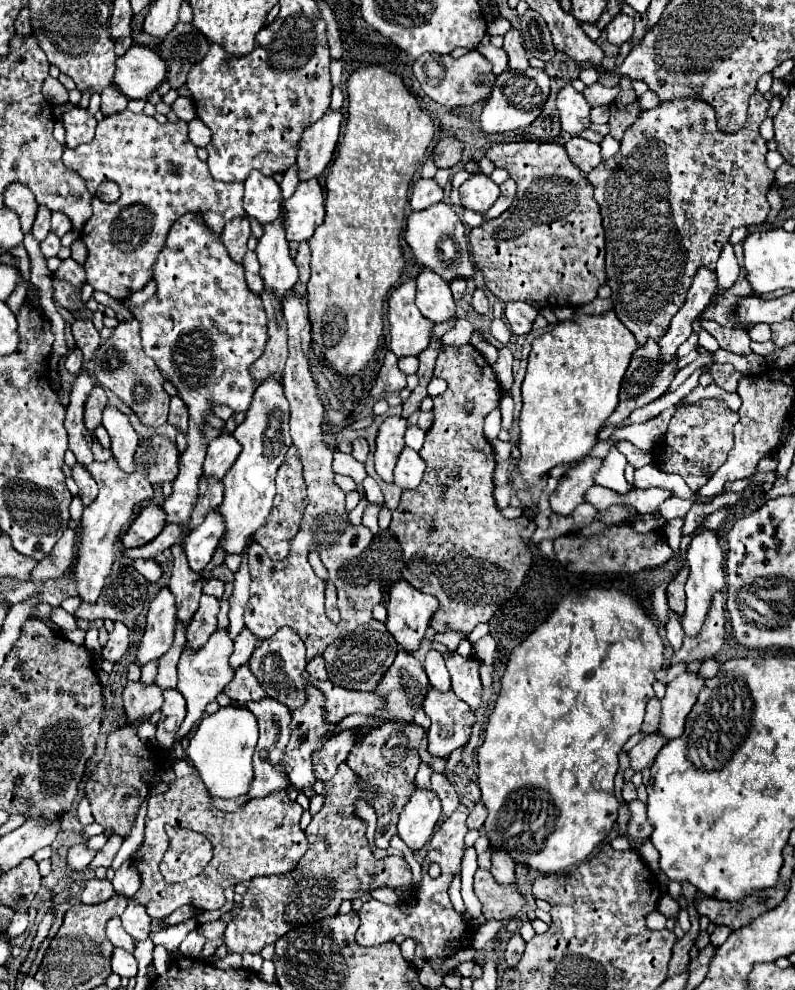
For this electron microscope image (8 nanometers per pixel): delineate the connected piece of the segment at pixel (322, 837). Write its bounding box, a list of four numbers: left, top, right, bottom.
[225,763,411,953]

